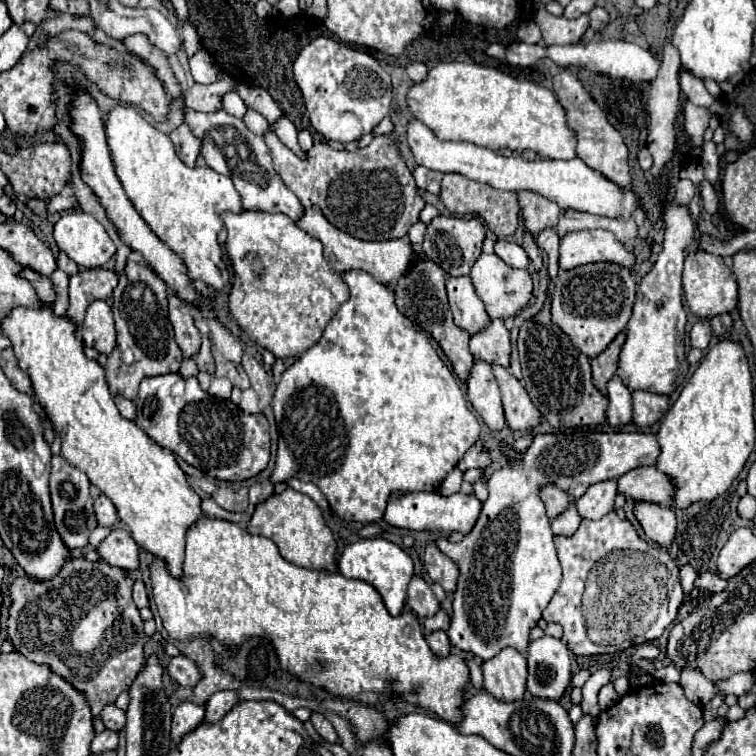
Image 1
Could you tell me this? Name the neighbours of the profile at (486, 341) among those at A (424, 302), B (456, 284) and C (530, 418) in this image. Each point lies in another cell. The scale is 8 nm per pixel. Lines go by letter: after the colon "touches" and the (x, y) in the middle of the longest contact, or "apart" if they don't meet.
A: touches (469, 348)
B: touches (483, 330)
C: touches (500, 365)

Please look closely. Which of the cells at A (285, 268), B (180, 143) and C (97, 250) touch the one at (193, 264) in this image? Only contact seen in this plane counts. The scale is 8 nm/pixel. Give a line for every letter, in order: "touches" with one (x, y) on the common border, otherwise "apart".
A: touches (224, 211)
B: touches (178, 156)
C: apart

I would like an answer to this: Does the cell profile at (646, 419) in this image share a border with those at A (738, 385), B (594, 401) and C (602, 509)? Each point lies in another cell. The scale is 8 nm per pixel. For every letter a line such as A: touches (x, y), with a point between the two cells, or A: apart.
A: touches (667, 412)
B: apart
C: apart

